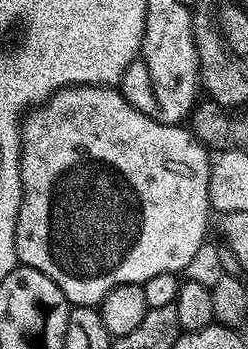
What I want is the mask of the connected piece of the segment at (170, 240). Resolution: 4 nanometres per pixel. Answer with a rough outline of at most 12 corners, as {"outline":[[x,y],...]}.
{"outline":[[110,86],[20,127],[16,261],[72,306],[179,275],[209,151]]}

